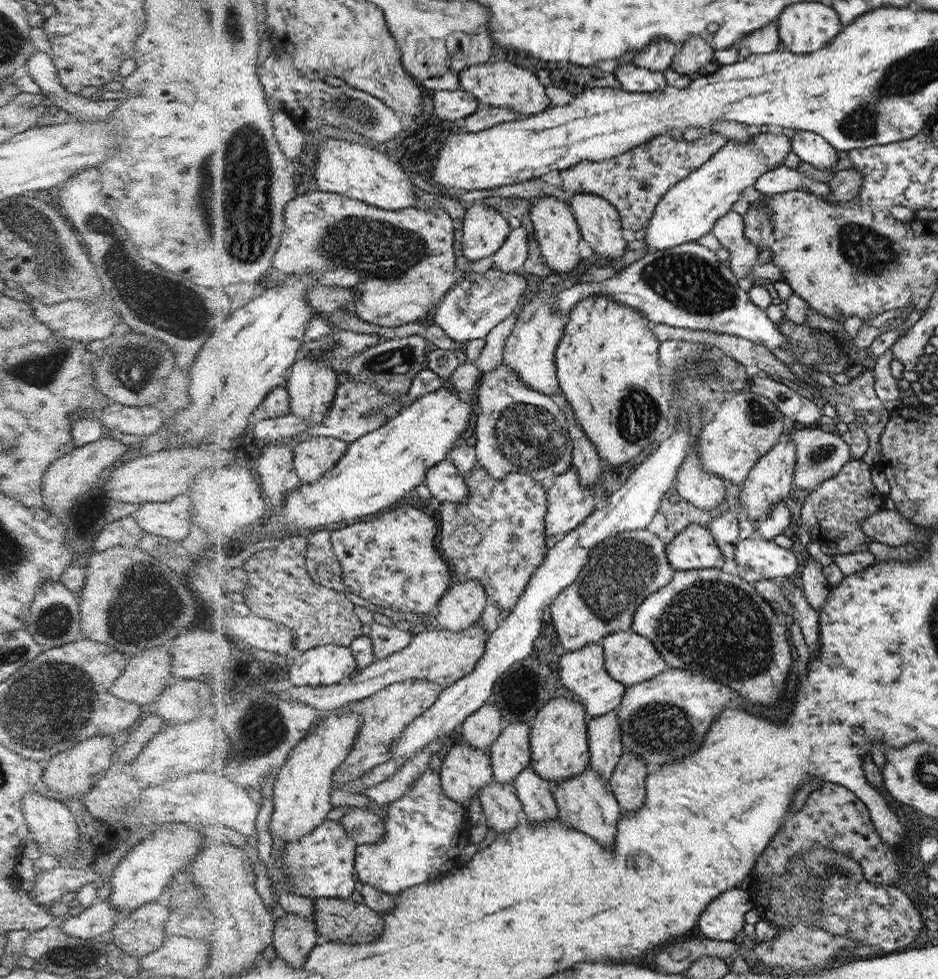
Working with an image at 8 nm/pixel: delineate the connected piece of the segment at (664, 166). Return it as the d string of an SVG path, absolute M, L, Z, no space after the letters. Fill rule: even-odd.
M718 133L698 137L696 141L686 141L684 138L677 140L670 135L659 134L620 156L600 162L583 160L566 168L561 172L562 190L570 195L600 196L617 208L622 228L642 230L648 227L657 205L670 188L708 163L726 143L727 140Z

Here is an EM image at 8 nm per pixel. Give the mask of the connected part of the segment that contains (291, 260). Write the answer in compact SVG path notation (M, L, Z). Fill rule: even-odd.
M312 192L312 194L304 194L300 198L292 200L286 210L286 230L282 246L275 259L275 273L284 275L307 275L314 273L319 276L319 284L324 286L343 286L349 289L354 289L359 292L359 296L355 298L344 309L348 312L354 312L360 320L364 320L373 325L382 327L399 327L405 324L414 322L425 322L429 315L435 314L439 310L439 306L445 296L452 290L460 281L456 278L456 266L458 266L458 254L454 250L454 242L456 242L456 226L454 226L454 218L450 216L448 210L444 208L434 208L430 212L420 210L420 208L406 208L404 210L386 210L376 208L361 202L360 200L350 199L343 195L338 195L332 192Z

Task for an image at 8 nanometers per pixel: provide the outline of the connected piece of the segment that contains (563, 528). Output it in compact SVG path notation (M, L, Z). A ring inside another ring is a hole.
M572 466L556 476L547 494L547 538L573 531L583 523L586 516L593 514L596 492L581 483L579 472Z

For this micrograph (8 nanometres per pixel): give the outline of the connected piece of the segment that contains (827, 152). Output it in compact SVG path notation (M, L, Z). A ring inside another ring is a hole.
M799 131L792 136L791 143L794 154L818 170L827 170L838 164L838 151L815 132Z

